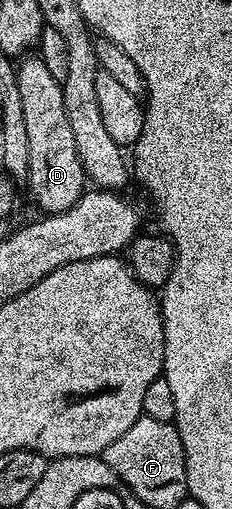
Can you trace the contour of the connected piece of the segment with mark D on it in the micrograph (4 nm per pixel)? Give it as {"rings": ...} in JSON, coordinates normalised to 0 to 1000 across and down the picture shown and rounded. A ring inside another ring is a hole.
{"rings":[[[116,108],[78,122],[73,163],[91,179],[91,200],[116,275],[125,279],[125,328],[112,350],[116,365],[147,395],[185,411],[190,420],[259,418],[293,413],[345,393],[375,363],[371,340],[345,308],[332,305],[332,289],[319,279],[315,257],[302,255],[297,230],[280,220],[272,194],[272,169],[203,134],[194,124],[159,108]]]}

